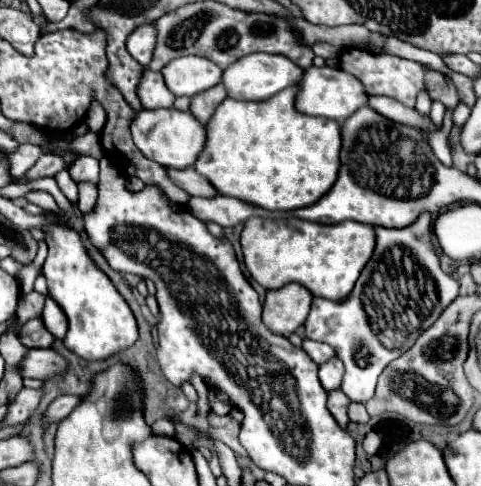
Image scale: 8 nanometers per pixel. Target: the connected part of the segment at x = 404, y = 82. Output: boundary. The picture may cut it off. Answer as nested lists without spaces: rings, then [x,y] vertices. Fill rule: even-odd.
[[[345,49],[341,53],[339,67],[351,75],[355,75],[363,85],[367,95],[385,95],[397,99],[405,107],[415,107],[415,97],[423,89],[423,73],[425,67],[415,61],[407,61],[393,55],[371,55],[363,49]]]

